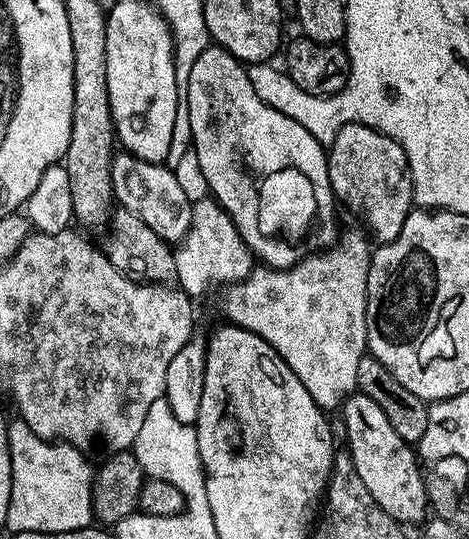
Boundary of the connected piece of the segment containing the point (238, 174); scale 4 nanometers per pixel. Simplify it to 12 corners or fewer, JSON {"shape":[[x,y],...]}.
{"shape":[[208,44],[189,128],[248,248],[315,230],[317,148]]}

